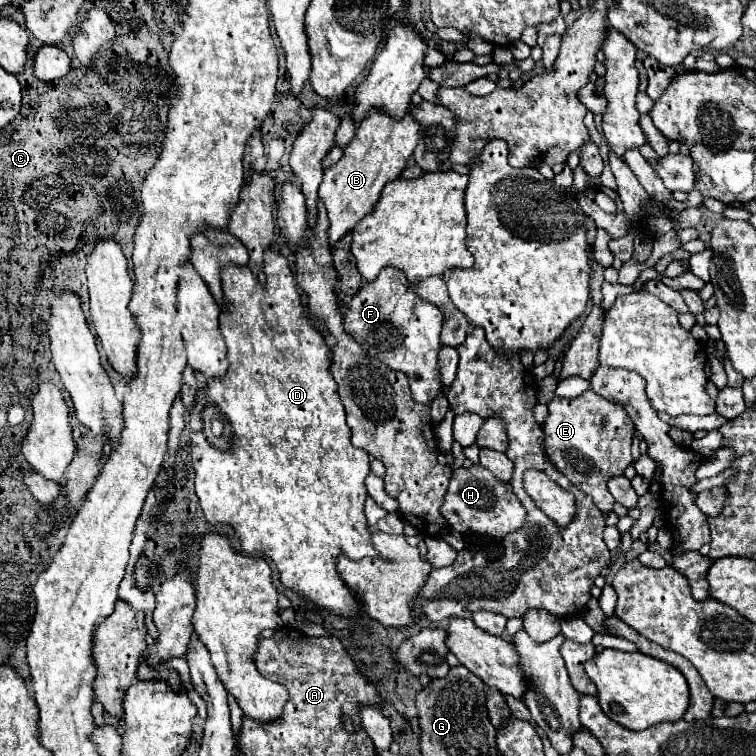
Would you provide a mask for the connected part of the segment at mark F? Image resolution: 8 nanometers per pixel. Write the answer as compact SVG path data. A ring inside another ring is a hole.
M385 266L385 270L381 270L373 282L363 284L351 298L343 314L343 326L345 332L355 338L369 356L409 378L409 388L415 402L429 404L443 392L437 368L437 354L441 348L441 318L439 308L421 300L401 270Z

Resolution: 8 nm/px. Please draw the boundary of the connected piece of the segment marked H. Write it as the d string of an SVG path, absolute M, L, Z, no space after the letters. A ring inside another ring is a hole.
M473 464L471 468L453 470L449 480L449 490L441 506L441 514L449 522L449 526L461 534L477 532L477 534L489 534L495 538L513 534L513 530L521 530L521 526L525 526L527 522L525 506L513 494L511 484L501 482L489 470L477 464Z

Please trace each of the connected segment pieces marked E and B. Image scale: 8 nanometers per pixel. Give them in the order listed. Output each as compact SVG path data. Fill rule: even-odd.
M591 388L577 398L555 396L549 404L549 416L543 422L545 432L545 456L585 494L589 494L601 512L613 510L613 496L607 490L607 480L621 476L625 468L633 462L631 440L635 434L633 420L629 414L595 394Z
M371 110L365 122L357 126L353 140L343 148L343 158L325 170L319 186L319 198L329 214L329 246L349 234L363 216L373 212L383 186L401 176L417 142L419 124L411 118L411 114L407 114L403 120L393 120L385 116L385 112Z

